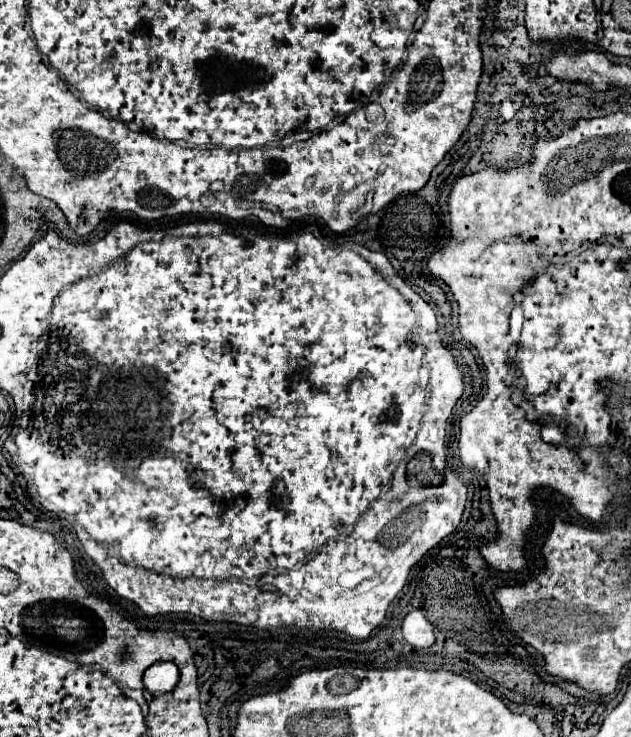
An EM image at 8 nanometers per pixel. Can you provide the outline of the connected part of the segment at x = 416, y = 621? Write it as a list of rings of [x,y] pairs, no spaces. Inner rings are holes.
[[[413,610],[403,620],[403,638],[417,650],[431,648],[435,644],[435,632],[423,612]]]

